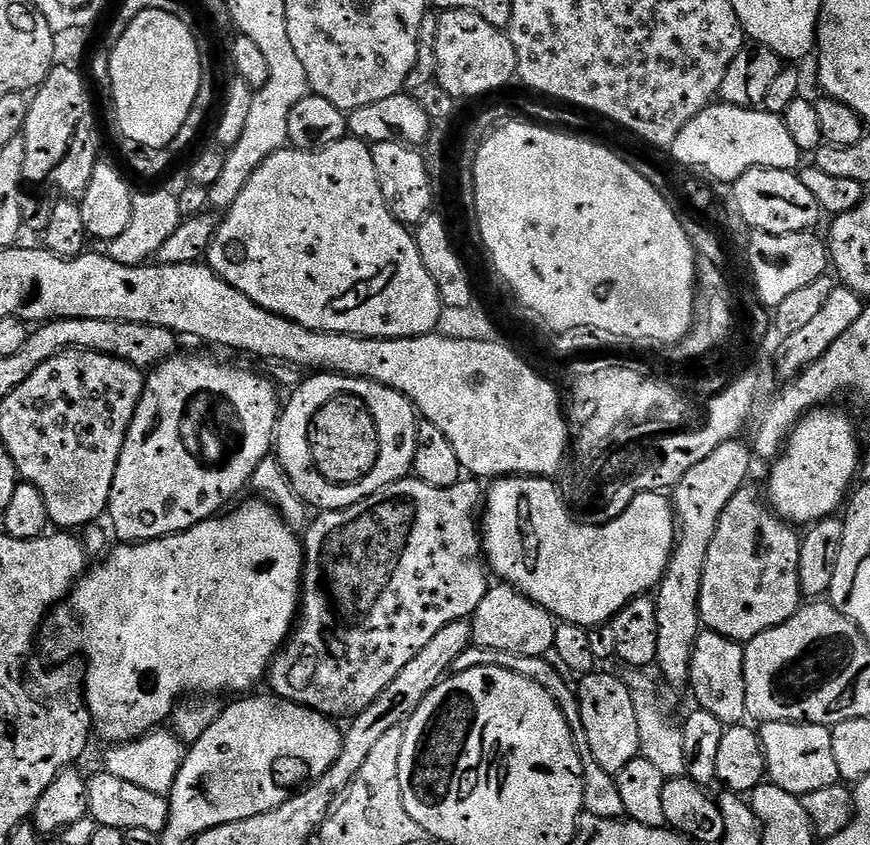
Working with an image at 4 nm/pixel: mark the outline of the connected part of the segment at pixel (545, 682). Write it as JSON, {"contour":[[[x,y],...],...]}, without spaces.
{"contour":[[[475,646],[467,648],[462,654],[458,654],[454,668],[456,672],[465,672],[471,668],[481,668],[483,664],[495,663],[499,668],[509,668],[511,672],[521,672],[526,678],[538,682],[538,686],[545,688],[555,698],[557,706],[564,712],[566,722],[570,726],[582,762],[582,770],[584,771],[584,812],[589,816],[597,816],[598,818],[621,819],[624,816],[624,807],[622,806],[622,798],[618,794],[615,775],[602,770],[602,766],[598,766],[597,760],[594,759],[594,753],[590,750],[590,742],[586,742],[586,726],[582,726],[582,710],[580,709],[580,698],[577,689],[573,685],[571,688],[564,681],[565,673],[551,659],[542,656],[526,658],[522,654],[498,655],[492,648],[478,648]]]}

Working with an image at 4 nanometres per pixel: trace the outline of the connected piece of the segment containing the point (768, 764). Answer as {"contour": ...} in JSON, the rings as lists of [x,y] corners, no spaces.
{"contour":[[[790,720],[761,723],[760,745],[764,748],[764,767],[771,783],[803,798],[822,786],[834,786],[841,779],[834,760],[832,729],[827,724],[793,724]]]}

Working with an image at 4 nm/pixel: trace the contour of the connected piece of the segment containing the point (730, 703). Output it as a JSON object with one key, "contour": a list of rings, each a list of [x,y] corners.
{"contour":[[[701,631],[692,651],[692,665],[687,679],[701,709],[714,718],[731,726],[739,724],[748,716],[746,710],[746,674],[744,673],[744,650],[737,641],[717,632]]]}

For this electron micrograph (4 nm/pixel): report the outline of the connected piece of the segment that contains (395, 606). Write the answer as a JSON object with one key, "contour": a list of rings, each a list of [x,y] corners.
{"contour":[[[405,478],[394,482],[385,488],[379,488],[362,502],[349,508],[334,510],[333,512],[320,512],[312,525],[307,525],[308,533],[303,533],[302,543],[306,553],[304,562],[304,579],[302,581],[302,611],[294,625],[294,631],[285,647],[277,652],[267,673],[267,683],[272,683],[271,691],[283,700],[292,700],[296,704],[304,704],[315,712],[329,718],[355,718],[362,710],[369,708],[373,702],[402,674],[416,653],[434,639],[434,634],[442,630],[450,622],[468,620],[478,610],[478,602],[486,598],[490,587],[489,569],[486,567],[485,557],[482,555],[482,524],[478,517],[482,512],[482,505],[486,500],[486,492],[481,481],[476,478],[461,478],[454,486],[439,488],[430,486],[426,482],[415,478]]]}

